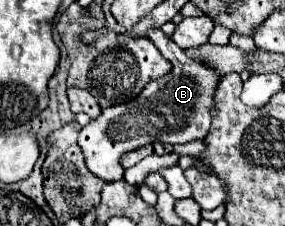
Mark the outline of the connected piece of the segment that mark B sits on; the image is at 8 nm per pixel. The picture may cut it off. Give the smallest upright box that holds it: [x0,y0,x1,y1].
[78,30,220,182]

